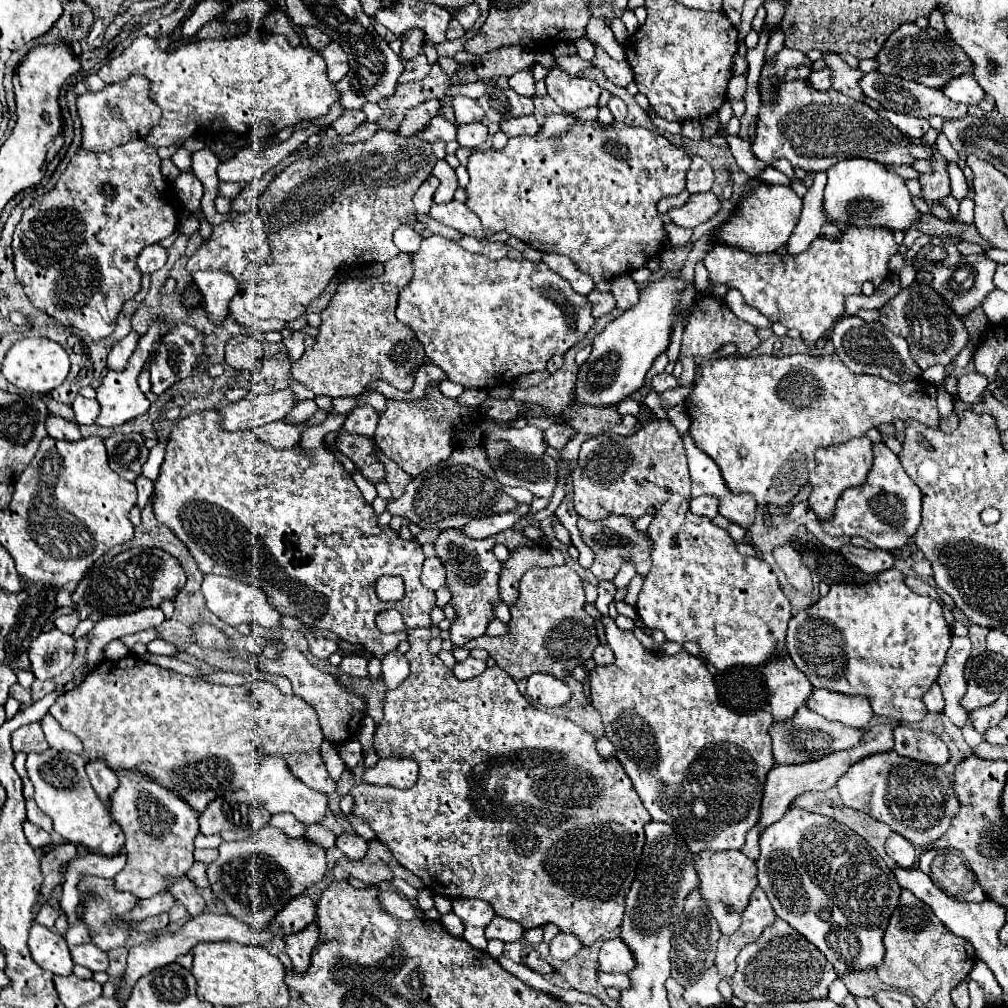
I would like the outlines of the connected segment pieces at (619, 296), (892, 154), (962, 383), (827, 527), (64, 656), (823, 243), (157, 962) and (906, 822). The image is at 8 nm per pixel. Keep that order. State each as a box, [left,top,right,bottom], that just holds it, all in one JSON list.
[[612,275,638,311],[752,81,910,171],[958,371,988,403],[820,443,922,549],[30,627,74,681],[704,227,898,341],[116,913,274,1001],[836,751,958,847]]

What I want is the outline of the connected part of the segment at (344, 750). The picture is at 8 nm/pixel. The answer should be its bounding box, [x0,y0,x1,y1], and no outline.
[338,739,362,769]

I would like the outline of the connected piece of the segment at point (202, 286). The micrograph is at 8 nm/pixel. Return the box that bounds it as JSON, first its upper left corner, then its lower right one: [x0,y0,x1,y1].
[192,271,238,323]

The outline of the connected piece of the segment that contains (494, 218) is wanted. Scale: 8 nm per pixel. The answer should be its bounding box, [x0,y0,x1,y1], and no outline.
[466,113,690,283]

